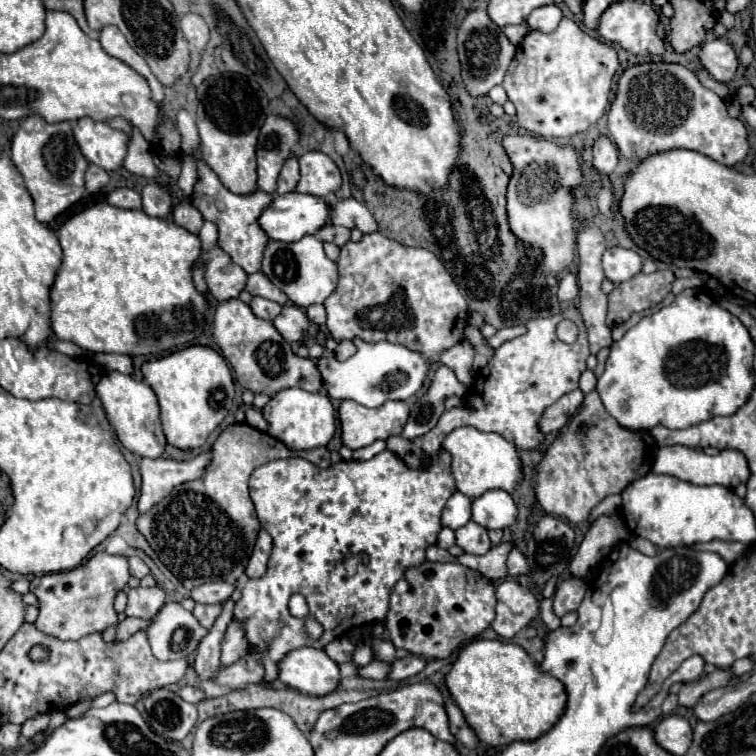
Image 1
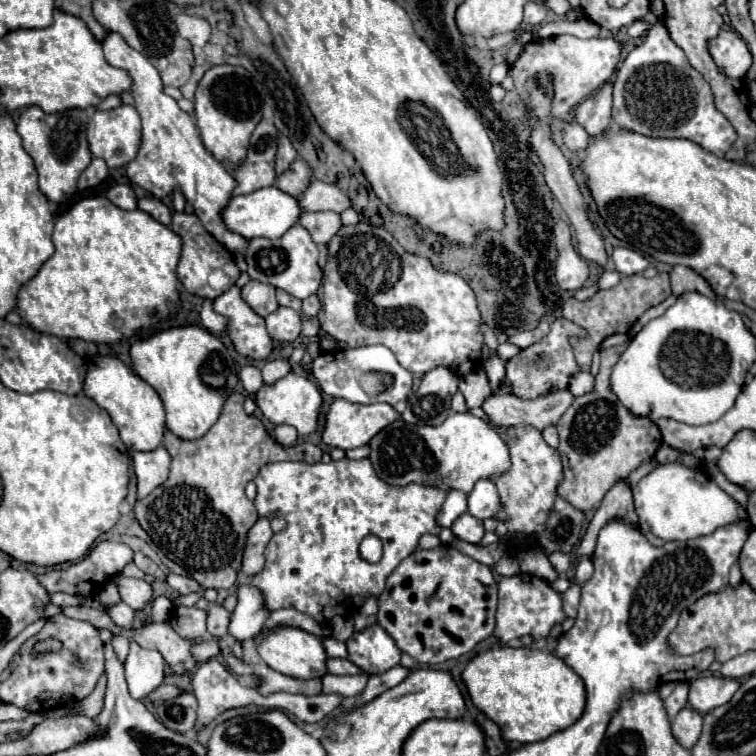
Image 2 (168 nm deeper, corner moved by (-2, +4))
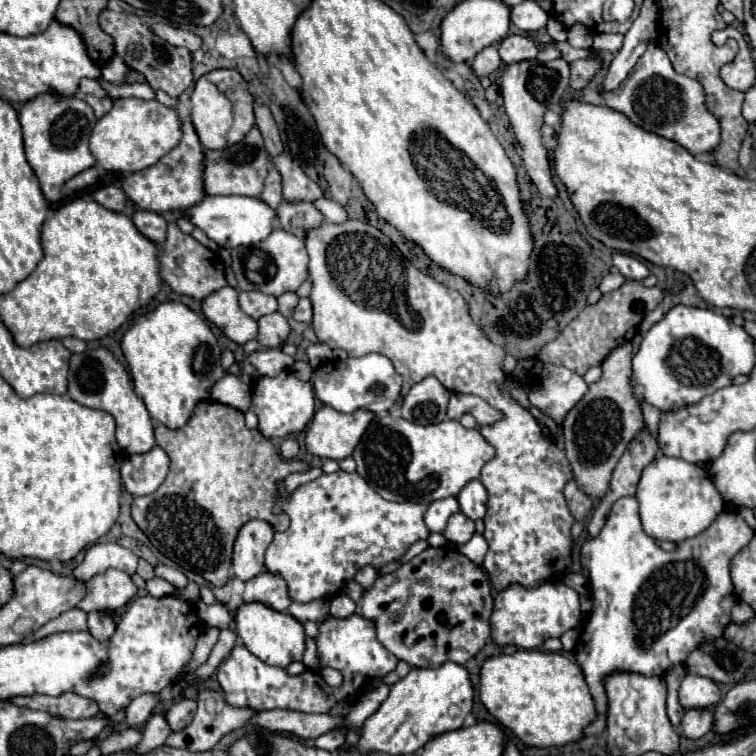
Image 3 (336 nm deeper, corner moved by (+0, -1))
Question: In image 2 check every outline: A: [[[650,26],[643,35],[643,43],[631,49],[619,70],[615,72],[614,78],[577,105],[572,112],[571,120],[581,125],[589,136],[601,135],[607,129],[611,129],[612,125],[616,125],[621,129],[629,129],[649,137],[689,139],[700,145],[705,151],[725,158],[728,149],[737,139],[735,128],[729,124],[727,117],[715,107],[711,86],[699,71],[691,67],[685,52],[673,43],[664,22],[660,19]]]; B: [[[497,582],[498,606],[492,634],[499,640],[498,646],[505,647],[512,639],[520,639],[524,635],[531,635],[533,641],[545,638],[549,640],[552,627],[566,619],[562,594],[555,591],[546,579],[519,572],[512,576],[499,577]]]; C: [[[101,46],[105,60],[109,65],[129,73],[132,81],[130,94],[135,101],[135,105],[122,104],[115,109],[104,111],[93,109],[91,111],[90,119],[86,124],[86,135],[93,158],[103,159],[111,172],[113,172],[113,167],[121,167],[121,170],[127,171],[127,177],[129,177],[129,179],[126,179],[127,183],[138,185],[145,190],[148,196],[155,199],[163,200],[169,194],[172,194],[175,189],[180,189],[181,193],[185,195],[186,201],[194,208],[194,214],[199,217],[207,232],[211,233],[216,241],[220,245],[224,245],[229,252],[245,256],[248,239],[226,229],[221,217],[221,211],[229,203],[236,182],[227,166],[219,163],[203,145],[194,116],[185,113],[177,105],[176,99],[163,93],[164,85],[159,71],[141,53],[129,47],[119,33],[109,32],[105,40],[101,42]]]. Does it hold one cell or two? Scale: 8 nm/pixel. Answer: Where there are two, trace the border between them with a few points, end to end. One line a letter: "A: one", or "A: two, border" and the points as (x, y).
A: two, border (612, 80), (611, 119), (613, 124)
B: one
C: two, border (134, 105), (141, 122), (140, 147), (137, 154), (124, 169)

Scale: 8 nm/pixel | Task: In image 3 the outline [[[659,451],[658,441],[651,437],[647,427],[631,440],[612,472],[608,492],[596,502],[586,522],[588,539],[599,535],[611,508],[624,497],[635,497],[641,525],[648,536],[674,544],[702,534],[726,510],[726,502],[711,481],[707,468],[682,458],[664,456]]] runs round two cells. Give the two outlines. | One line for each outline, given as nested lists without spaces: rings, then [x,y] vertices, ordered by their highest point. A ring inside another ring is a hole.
[[[647,427],[631,440],[612,472],[608,492],[596,502],[592,515],[586,522],[588,539],[599,535],[615,502],[636,494],[643,470],[651,464],[659,451],[658,441],[651,437]]]
[[[660,452],[643,470],[634,497],[638,503],[643,531],[653,539],[674,544],[702,534],[727,508],[707,468],[683,461],[682,458],[664,456]]]

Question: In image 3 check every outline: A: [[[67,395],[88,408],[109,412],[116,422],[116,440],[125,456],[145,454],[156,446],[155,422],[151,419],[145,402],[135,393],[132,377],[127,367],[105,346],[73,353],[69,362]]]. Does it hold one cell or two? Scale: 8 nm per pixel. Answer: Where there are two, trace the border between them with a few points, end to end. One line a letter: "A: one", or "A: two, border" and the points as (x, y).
A: one

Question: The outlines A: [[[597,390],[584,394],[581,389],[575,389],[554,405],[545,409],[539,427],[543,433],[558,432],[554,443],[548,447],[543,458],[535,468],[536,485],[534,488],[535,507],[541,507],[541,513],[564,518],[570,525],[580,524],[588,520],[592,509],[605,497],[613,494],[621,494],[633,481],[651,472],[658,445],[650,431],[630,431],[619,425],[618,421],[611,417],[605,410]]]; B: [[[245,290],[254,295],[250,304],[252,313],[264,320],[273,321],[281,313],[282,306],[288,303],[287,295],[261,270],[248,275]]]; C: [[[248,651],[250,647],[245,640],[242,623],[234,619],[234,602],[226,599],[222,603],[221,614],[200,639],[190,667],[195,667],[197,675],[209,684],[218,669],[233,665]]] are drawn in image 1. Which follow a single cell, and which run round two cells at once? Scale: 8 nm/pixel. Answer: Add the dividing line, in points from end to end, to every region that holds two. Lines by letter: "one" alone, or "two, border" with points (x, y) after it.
A: two, border (585, 394), (578, 409), (557, 431)
B: two, border (254, 296), (263, 296), (274, 300), (281, 306)
C: two, border (233, 618), (228, 623), (219, 645), (220, 667)

